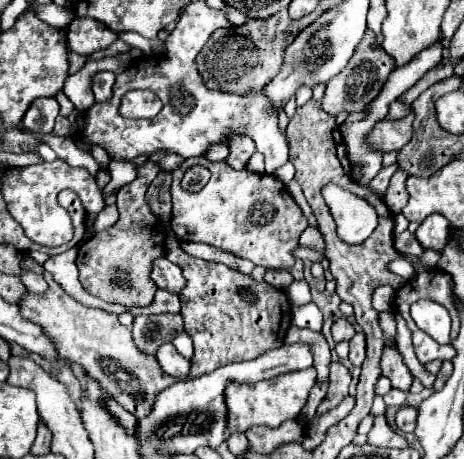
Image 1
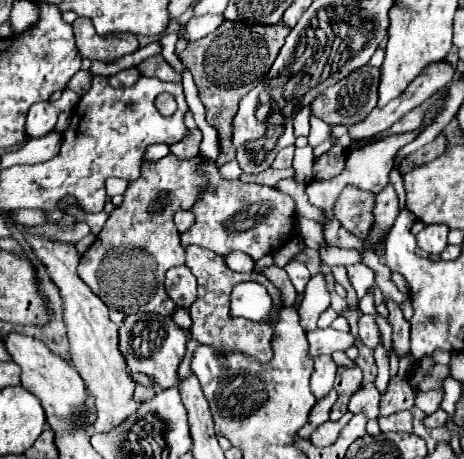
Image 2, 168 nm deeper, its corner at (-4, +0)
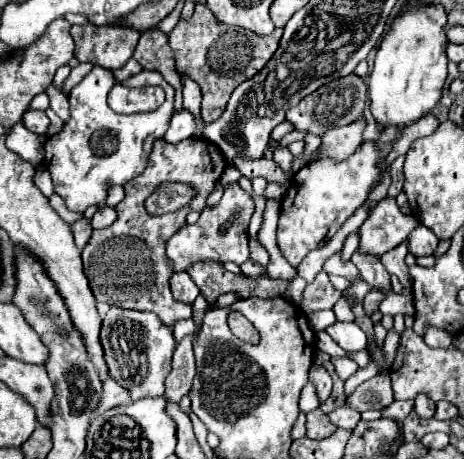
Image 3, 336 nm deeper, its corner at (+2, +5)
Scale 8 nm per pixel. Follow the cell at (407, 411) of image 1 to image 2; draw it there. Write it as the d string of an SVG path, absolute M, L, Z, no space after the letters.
M436 410L434 414L426 416L422 422L424 422L424 426L428 426L428 428L440 428L440 426L444 426L446 418L448 418L448 414L446 414L444 410Z

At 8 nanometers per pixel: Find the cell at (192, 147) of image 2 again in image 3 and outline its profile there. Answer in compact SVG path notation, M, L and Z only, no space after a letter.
M150 29L140 35L140 41L134 51L134 59L144 67L144 69L156 69L164 75L164 79L174 85L176 89L176 109L182 105L182 79L174 69L174 55L172 49L168 47L168 35Z

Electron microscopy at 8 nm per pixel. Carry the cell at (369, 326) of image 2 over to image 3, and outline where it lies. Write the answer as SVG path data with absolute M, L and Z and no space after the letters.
M368 291L368 295L364 297L364 311L366 311L366 315L370 315L372 311L376 311L378 309L378 305L380 305L380 301L384 299L386 295L384 295L384 291Z

